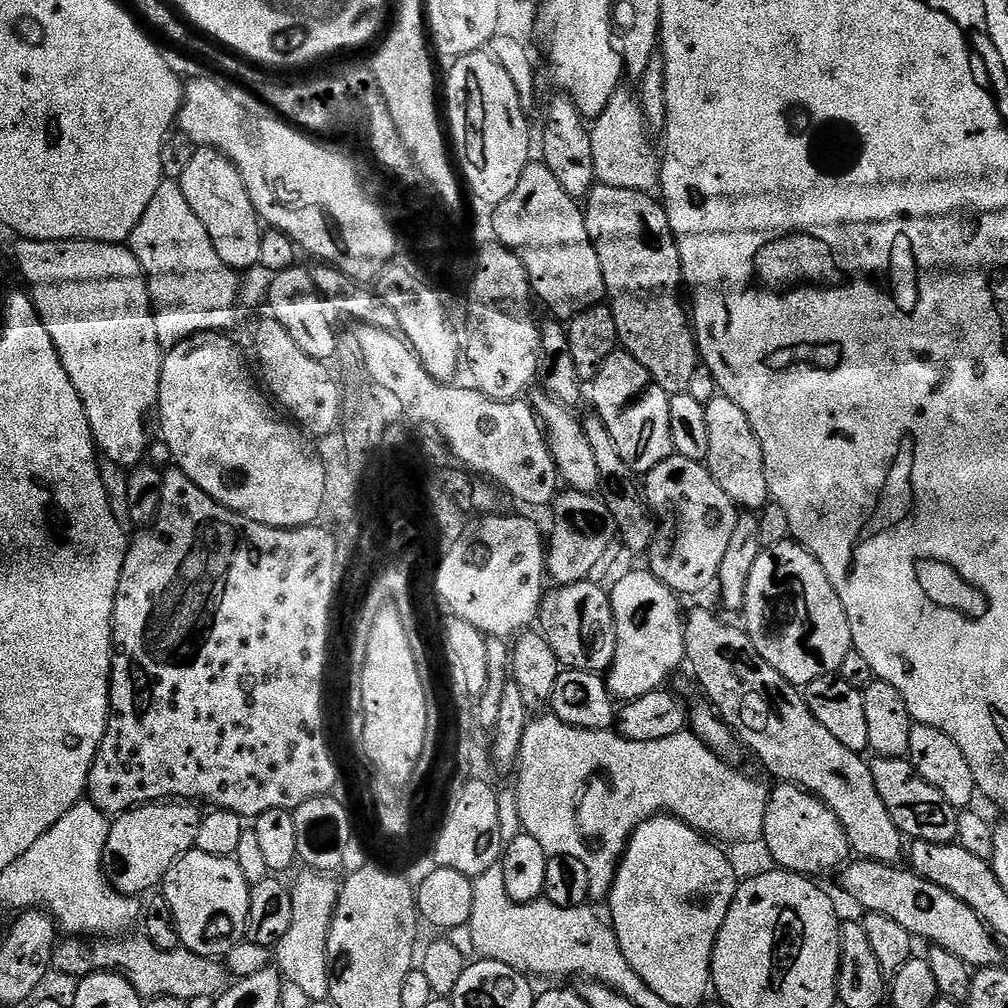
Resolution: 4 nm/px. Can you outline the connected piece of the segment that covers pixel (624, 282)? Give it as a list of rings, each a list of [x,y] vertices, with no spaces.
[[[597,183],[595,188],[588,191],[586,203],[583,205],[584,221],[586,222],[586,230],[590,234],[590,242],[594,246],[594,250],[598,254],[598,262],[602,262],[602,278],[604,279],[604,294],[606,303],[612,309],[614,314],[614,326],[616,327],[616,338],[619,347],[623,351],[628,352],[638,362],[642,362],[642,366],[646,366],[646,370],[650,374],[650,378],[654,378],[654,382],[658,382],[658,386],[662,386],[662,390],[669,394],[674,392],[687,392],[690,386],[690,378],[694,374],[694,370],[701,363],[700,351],[696,348],[696,334],[690,323],[690,312],[680,301],[680,292],[682,296],[682,277],[680,274],[680,255],[678,254],[678,246],[674,234],[670,230],[670,222],[668,215],[664,209],[663,203],[655,195],[639,192],[638,190],[626,190],[625,188],[615,188],[614,186],[606,186]]]

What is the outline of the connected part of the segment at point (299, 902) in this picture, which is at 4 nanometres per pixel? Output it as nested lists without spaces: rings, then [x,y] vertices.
[[[318,870],[300,875],[292,884],[293,921],[286,937],[280,940],[275,951],[277,967],[285,981],[296,986],[309,1001],[322,1001],[330,998],[331,964],[328,961],[329,930],[332,929],[333,914],[339,896],[339,883]]]

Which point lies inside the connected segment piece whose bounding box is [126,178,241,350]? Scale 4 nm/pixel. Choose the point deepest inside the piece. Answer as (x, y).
(192, 291)

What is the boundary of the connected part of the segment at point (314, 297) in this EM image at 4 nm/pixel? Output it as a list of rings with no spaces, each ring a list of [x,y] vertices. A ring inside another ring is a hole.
[[[303,266],[287,268],[271,277],[272,285],[268,288],[268,308],[271,319],[276,320],[298,342],[302,354],[321,362],[331,361],[336,352],[336,328],[332,325],[332,316],[328,313],[329,305],[313,280],[313,273]]]

